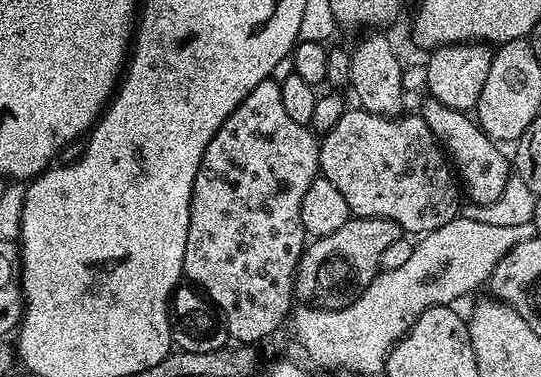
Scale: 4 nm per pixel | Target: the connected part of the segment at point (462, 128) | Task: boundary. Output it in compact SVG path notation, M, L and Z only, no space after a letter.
M430 95L425 99L419 108L421 119L425 120L427 127L432 129L433 135L446 151L468 202L483 205L498 200L511 174L508 156L501 153L502 148L466 112L451 109Z

